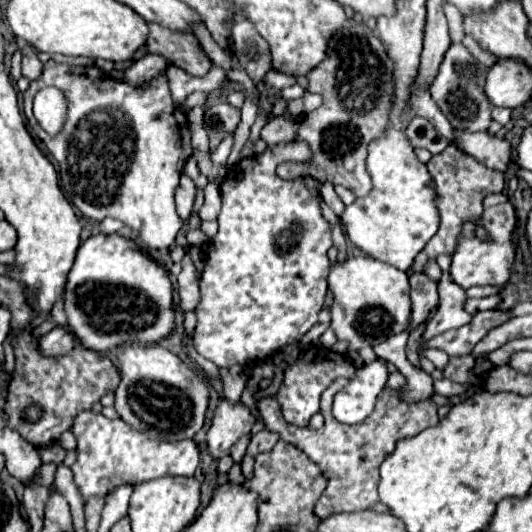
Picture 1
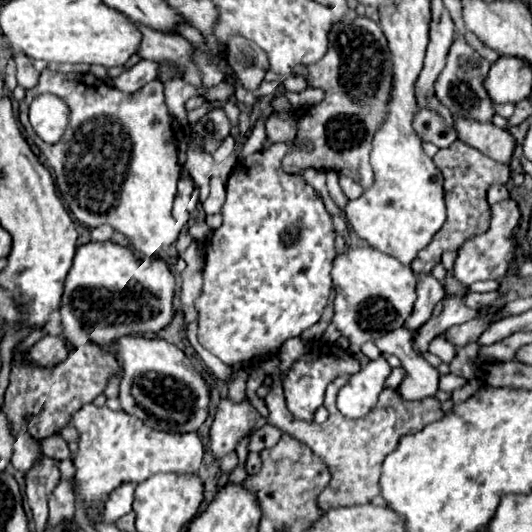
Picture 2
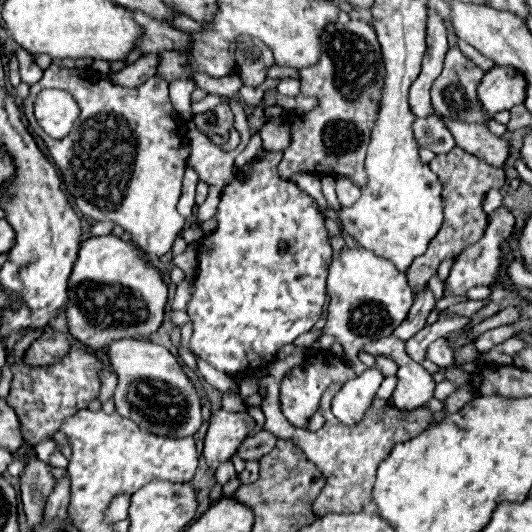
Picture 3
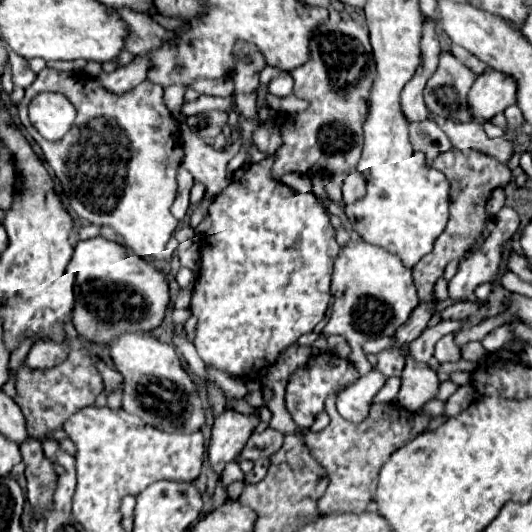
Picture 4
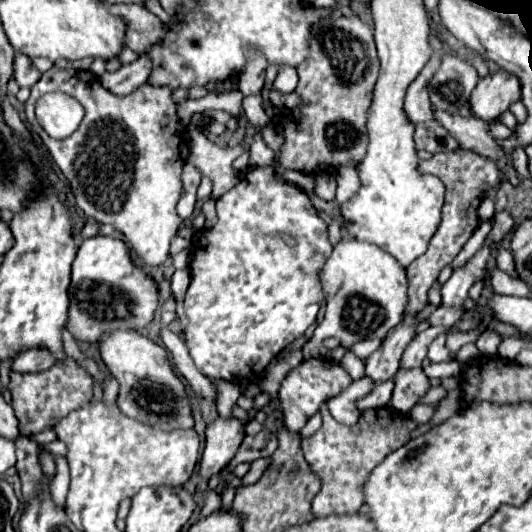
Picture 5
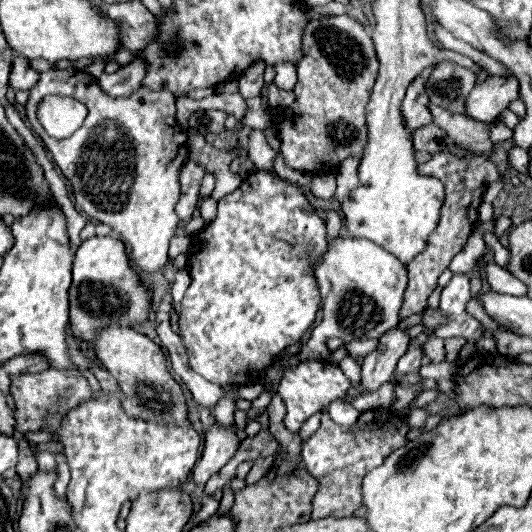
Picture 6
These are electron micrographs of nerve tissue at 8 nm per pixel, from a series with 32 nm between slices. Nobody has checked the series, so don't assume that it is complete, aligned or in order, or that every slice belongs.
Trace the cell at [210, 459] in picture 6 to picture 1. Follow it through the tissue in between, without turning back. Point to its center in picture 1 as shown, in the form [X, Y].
[231, 422]

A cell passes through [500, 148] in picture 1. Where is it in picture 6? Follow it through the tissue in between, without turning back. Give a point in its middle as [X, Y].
[468, 135]

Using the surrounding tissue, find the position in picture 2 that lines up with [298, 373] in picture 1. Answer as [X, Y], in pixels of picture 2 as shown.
[302, 367]

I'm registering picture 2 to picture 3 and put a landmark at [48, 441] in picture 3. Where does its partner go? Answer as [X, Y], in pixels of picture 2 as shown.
[52, 435]

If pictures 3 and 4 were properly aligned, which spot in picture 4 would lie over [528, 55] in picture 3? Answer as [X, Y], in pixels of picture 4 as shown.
[522, 57]

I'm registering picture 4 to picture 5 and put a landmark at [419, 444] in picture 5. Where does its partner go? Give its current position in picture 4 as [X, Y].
[425, 442]

